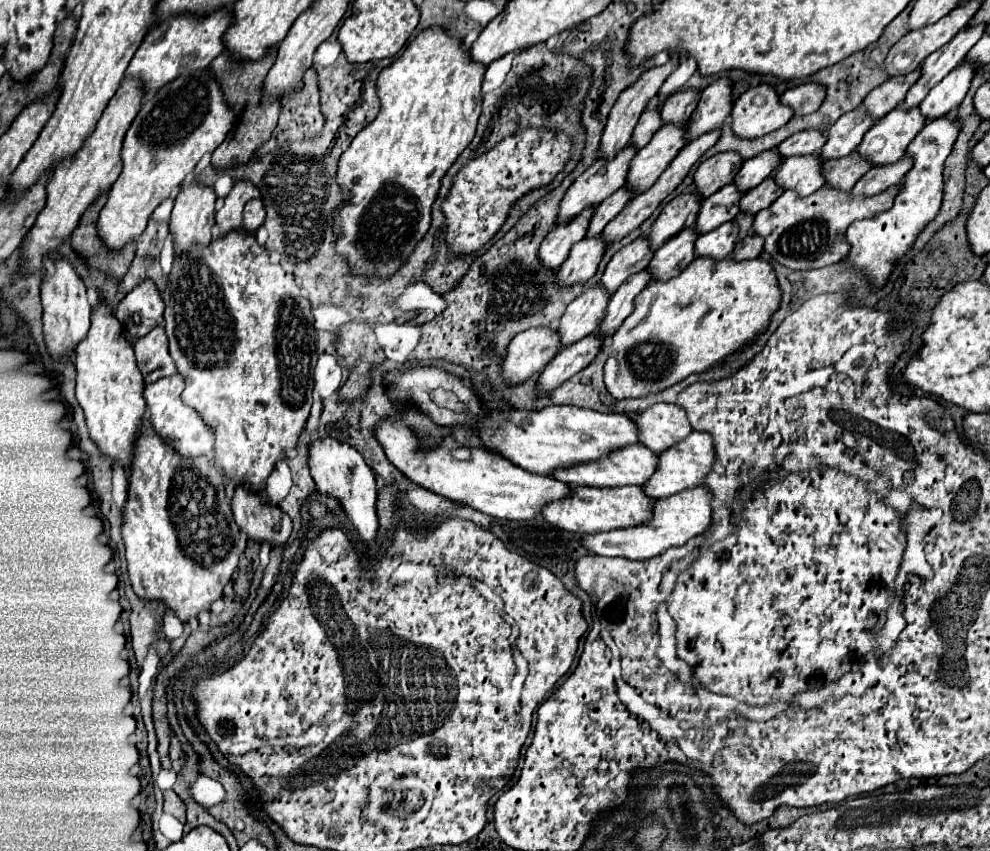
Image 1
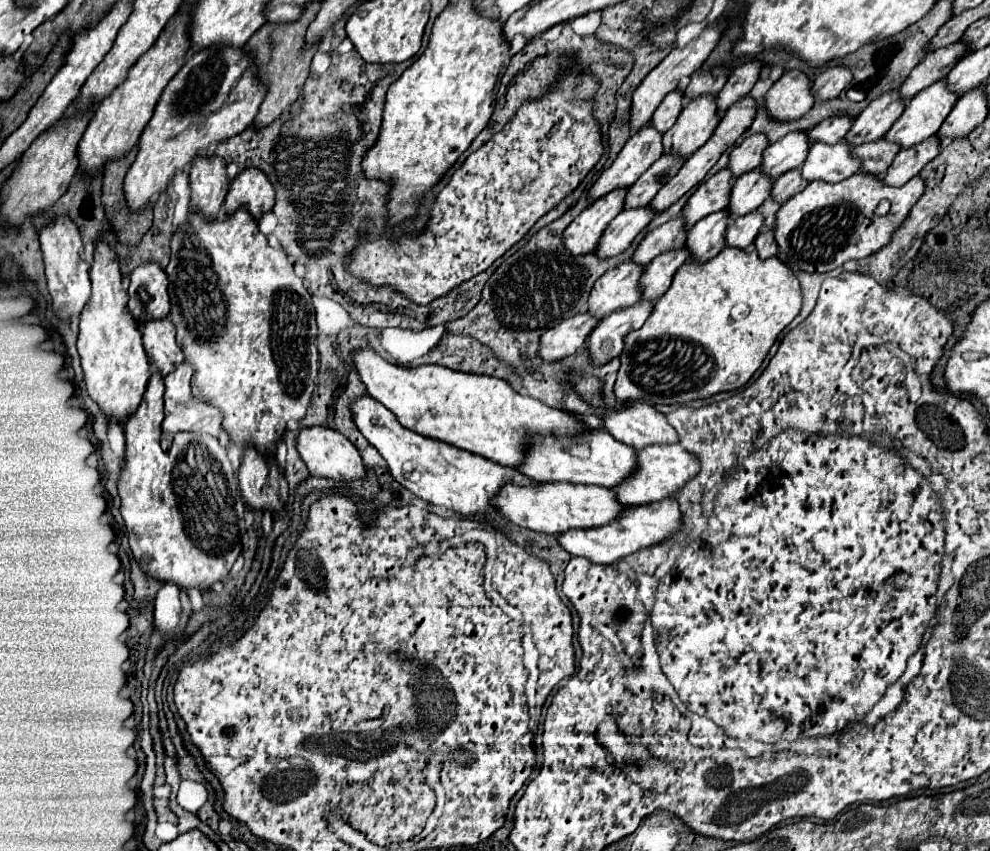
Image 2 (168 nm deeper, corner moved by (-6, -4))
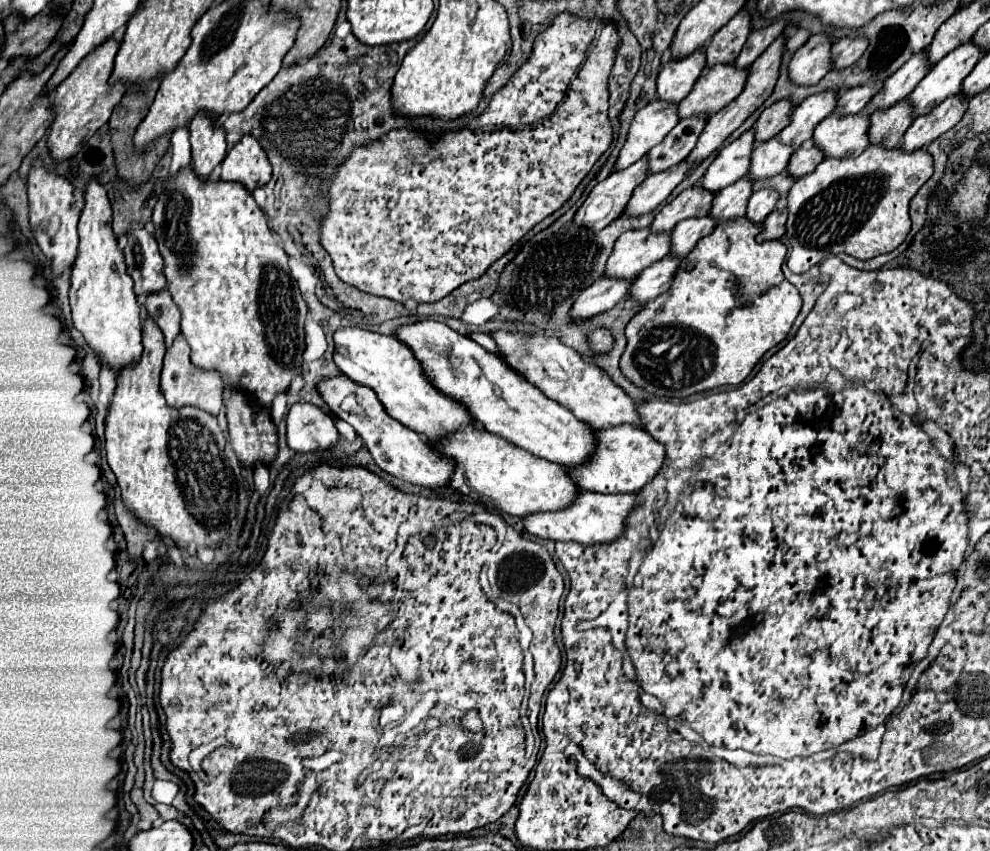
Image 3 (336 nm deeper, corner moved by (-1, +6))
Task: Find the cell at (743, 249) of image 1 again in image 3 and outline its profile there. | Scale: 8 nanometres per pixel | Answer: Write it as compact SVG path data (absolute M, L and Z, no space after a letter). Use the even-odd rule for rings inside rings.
M785 203L785 209L781 209L781 211L773 209L773 213L769 213L769 217L765 217L765 221L761 223L763 229L757 235L757 241L781 239L783 231L785 231L785 221L787 221L787 203Z

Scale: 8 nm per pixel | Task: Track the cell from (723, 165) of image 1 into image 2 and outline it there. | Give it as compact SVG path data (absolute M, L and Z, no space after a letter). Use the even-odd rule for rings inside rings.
M750 135L742 141L742 145L738 145L732 155L730 155L730 163L728 169L732 171L732 175L742 175L746 171L752 171L756 167L762 165L762 155L764 149L770 145L770 141L766 139L766 135Z

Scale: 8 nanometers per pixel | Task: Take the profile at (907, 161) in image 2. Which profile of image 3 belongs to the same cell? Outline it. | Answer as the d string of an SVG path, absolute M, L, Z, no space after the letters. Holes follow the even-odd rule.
M959 95L945 99L939 107L935 107L929 115L913 119L913 125L905 131L901 141L901 151L917 151L925 149L931 141L941 137L945 131L955 127L967 109L967 101Z

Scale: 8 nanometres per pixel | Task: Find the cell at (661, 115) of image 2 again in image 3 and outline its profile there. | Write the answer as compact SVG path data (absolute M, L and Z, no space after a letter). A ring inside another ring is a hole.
M699 49L681 61L669 61L661 67L657 77L657 99L679 103L691 91L701 69L705 67L705 51Z

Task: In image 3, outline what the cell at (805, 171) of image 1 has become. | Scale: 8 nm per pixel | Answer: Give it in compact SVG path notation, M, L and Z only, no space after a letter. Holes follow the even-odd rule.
M829 115L825 117L813 131L815 147L825 155L825 159L845 159L861 155L867 145L867 129L869 129L869 115Z

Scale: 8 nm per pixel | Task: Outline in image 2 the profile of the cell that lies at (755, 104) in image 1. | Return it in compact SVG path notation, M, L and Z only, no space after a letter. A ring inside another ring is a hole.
M786 71L766 93L766 109L774 119L792 121L800 119L814 105L810 93L812 81L802 71Z

